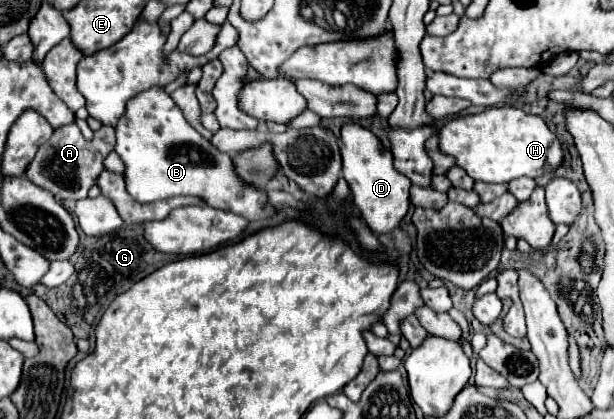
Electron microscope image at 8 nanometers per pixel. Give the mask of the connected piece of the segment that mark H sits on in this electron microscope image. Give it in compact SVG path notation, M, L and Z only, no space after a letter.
M491 107L477 115L447 121L439 131L439 151L451 155L471 179L485 183L509 183L517 177L553 173L563 159L561 143L541 117L517 107Z

